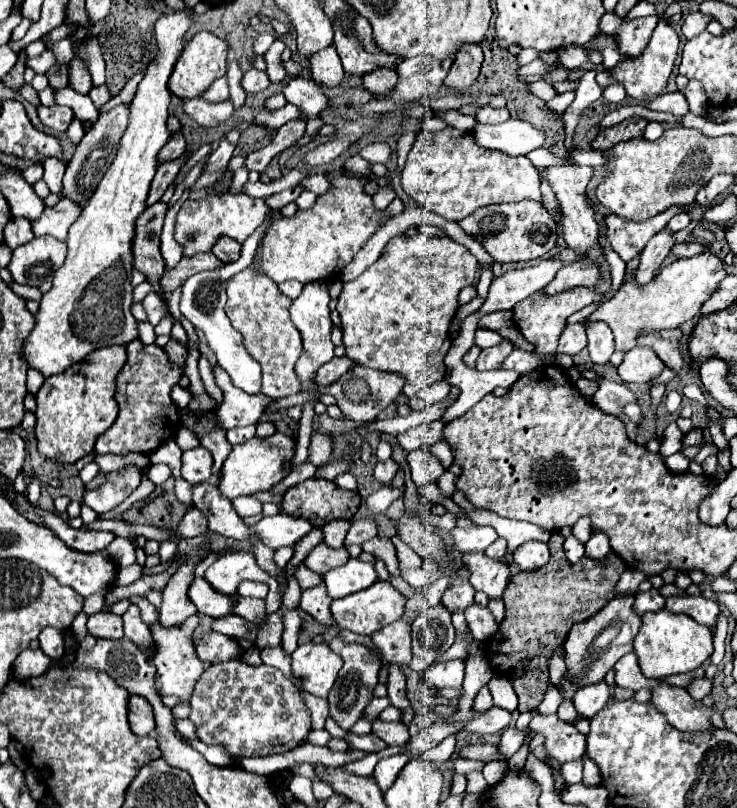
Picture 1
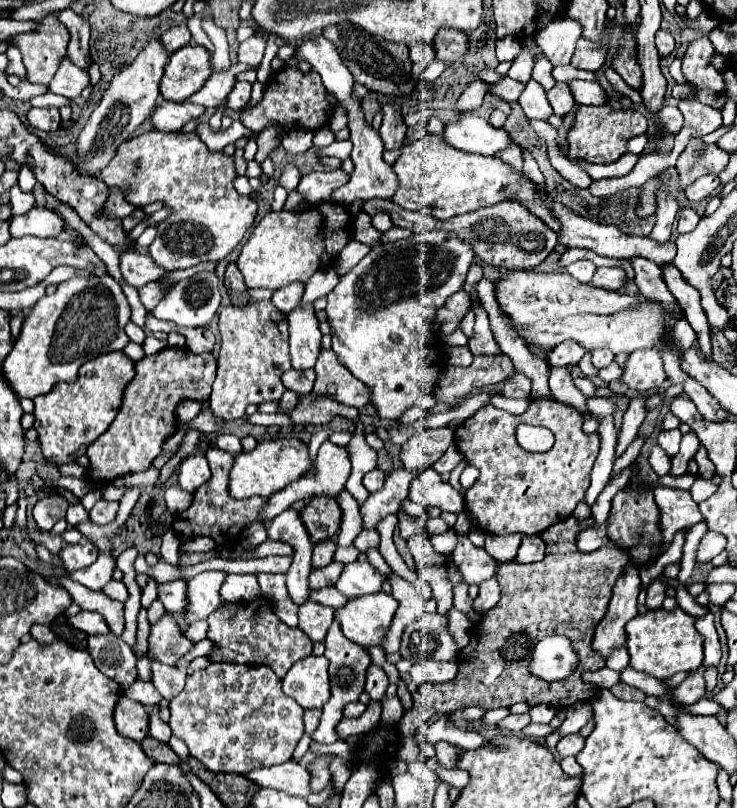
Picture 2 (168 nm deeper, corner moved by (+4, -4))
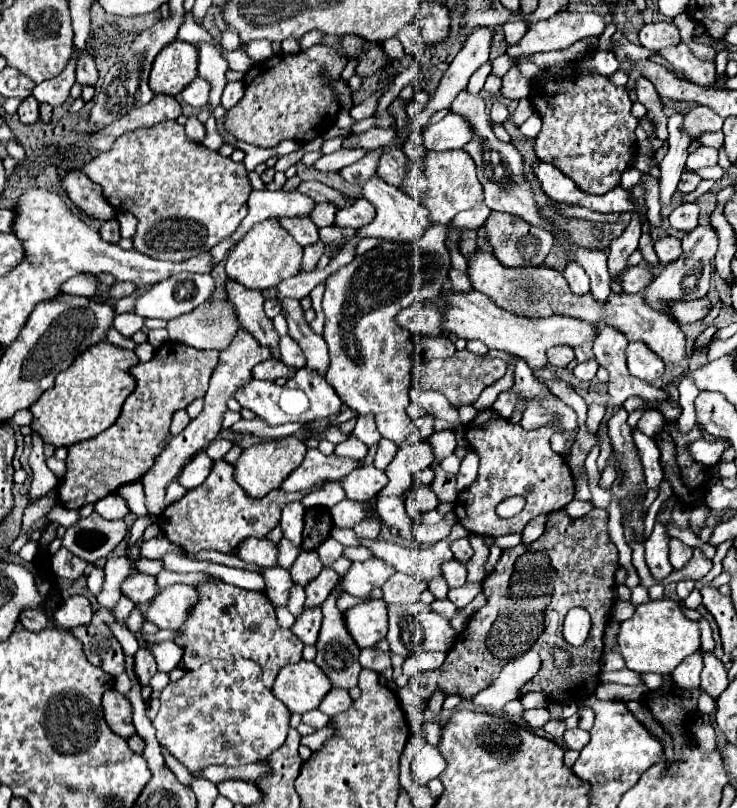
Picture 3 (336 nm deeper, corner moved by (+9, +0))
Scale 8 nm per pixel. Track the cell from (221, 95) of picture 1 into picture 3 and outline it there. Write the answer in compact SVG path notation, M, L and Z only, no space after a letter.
M195 78L183 92L181 92L181 100L185 104L191 104L193 108L203 108L209 102L209 92L211 92L211 84L205 78Z

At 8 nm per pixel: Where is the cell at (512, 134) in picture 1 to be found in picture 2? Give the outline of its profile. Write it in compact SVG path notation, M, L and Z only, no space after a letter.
M462 112L456 122L446 122L442 138L452 148L482 156L492 156L512 144L504 128L494 128L482 116L470 112Z

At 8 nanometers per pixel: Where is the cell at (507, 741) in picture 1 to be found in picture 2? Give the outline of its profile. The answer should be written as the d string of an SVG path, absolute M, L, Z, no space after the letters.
M530 724L524 728L524 736L528 736L528 738L546 738L552 732L554 732L554 728L550 724Z

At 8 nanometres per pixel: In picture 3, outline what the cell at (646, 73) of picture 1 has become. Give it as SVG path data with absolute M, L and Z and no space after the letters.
M653 22L645 24L639 30L639 42L647 50L663 50L669 46L677 46L679 40L679 30L671 22Z

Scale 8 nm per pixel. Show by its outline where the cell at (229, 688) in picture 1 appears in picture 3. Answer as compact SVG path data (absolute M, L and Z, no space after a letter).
M239 658L239 660L211 660L207 664L203 664L201 668L197 670L189 670L181 680L177 682L171 682L159 696L161 700L161 710L159 714L155 716L153 720L153 726L157 728L157 740L159 744L163 744L175 758L179 758L179 762L189 770L189 772L201 772L203 768L209 768L209 766L217 766L221 762L239 762L239 764L251 764L251 762L265 762L279 746L283 746L285 738L287 738L287 730L289 730L289 718L291 718L291 712L285 708L285 704L281 700L277 700L273 696L271 690L265 688L263 680L263 670L259 670L259 666L253 662L253 660L245 660L245 658Z

